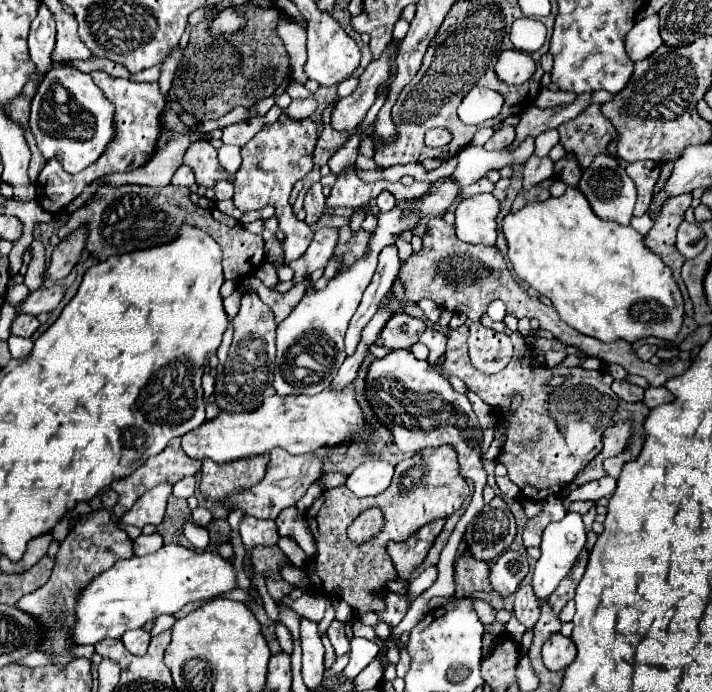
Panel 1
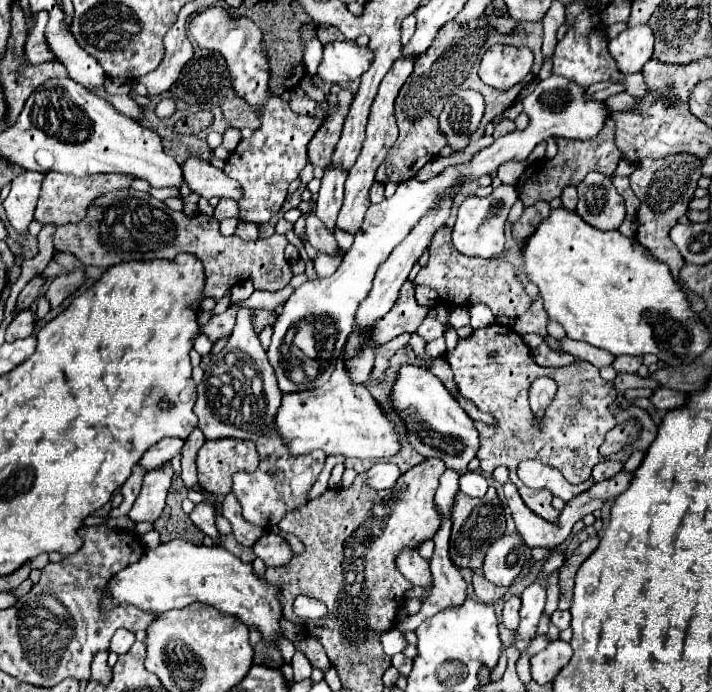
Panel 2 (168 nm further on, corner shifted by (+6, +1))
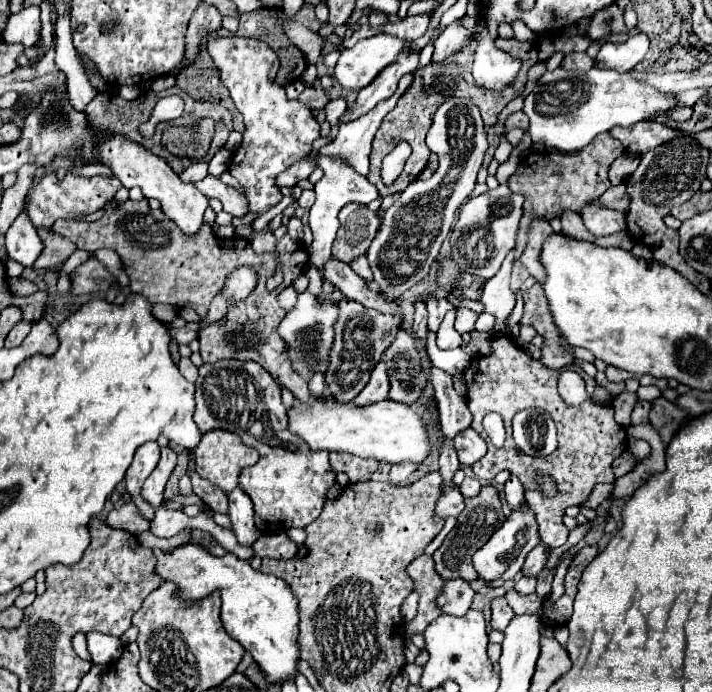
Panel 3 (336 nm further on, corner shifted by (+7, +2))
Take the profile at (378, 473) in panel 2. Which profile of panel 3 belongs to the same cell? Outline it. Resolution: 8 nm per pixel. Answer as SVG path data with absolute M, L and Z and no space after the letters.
M413 462L393 464L393 466L391 466L391 484L395 484L395 486L407 484L407 478L409 478L415 470L419 470L419 464L413 464Z

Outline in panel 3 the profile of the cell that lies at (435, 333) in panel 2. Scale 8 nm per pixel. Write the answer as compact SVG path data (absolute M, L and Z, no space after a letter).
M431 294L425 298L425 304L427 304L427 312L429 312L427 328L437 332L443 316L453 308L453 304L447 298L437 298L437 296L431 296Z

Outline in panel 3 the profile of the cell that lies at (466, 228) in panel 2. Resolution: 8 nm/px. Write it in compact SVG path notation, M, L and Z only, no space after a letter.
M499 186L495 190L487 190L485 194L467 200L467 204L461 206L459 220L455 228L451 230L451 256L461 268L463 274L481 276L485 280L493 278L509 250L513 250L519 230L519 220L523 214L523 194L511 192L507 186Z

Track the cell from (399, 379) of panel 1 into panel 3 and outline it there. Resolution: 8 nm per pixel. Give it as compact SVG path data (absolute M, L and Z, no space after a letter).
M465 430L455 438L455 448L459 454L459 462L463 466L473 466L487 454L487 442L473 430Z

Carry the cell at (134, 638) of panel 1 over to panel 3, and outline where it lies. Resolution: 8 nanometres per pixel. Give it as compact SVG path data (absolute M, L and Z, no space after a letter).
M89 632L87 634L87 650L91 654L91 664L107 666L107 664L117 662L117 658L121 656L123 644L119 638L105 636L101 632Z

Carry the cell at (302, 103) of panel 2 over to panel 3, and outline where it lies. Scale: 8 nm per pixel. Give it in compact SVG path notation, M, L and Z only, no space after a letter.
M311 86L311 88L303 90L303 94L299 96L299 102L303 102L311 110L323 110L325 104L329 102L329 94L323 88Z

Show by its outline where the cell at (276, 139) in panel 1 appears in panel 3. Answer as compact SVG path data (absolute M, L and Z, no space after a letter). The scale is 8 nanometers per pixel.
M239 36L211 38L207 50L221 70L221 82L229 88L237 110L245 118L243 142L235 150L229 172L245 188L249 212L263 214L283 198L275 184L275 176L311 152L313 140L319 138L319 122L311 116L307 106L299 100L289 100L285 88L275 84L279 58L265 42Z

